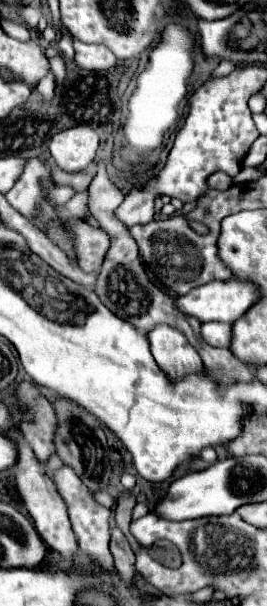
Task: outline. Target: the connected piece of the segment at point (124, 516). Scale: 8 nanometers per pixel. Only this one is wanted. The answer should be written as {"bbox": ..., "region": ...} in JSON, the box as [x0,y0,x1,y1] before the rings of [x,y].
{"bbox":[114,493,140,553],"region":[[[124,493],[124,495],[120,495],[114,513],[116,513],[116,525],[118,525],[118,527],[122,529],[122,533],[128,537],[128,541],[130,541],[130,545],[132,545],[132,551],[138,553],[140,549],[139,544],[134,541],[134,535],[130,533],[130,521],[132,521],[130,517],[132,517],[134,505],[136,505],[134,495],[132,495],[132,493]]]}

